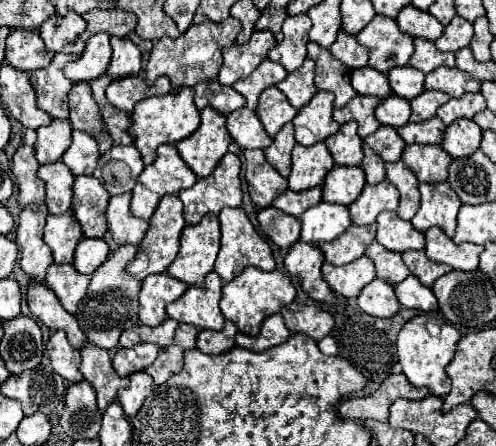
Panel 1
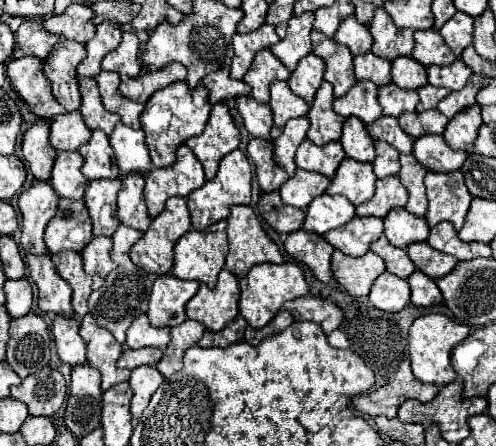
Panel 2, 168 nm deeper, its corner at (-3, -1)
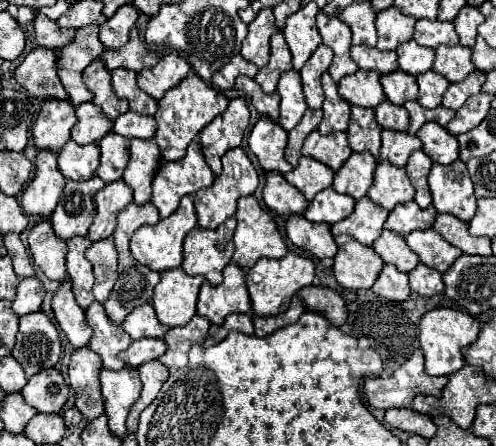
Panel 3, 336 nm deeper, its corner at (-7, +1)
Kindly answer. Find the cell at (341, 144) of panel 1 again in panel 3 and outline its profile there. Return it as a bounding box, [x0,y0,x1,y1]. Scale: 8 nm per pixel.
[348,107,380,157]

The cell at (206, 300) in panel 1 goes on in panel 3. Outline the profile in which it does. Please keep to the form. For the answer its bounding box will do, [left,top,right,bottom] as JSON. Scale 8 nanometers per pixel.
[198,263,250,325]

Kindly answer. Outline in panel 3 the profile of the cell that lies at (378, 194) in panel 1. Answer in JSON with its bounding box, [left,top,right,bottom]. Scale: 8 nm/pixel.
[368,163,414,211]

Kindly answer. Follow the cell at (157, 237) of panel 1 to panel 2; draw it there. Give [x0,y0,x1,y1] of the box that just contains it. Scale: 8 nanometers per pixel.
[130,197,190,275]

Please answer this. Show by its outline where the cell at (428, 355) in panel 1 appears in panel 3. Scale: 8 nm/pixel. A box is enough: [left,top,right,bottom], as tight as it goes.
[420,307,480,377]

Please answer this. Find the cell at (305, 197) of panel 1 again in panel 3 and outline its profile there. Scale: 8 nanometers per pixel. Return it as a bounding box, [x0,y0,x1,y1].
[284,157,334,201]

